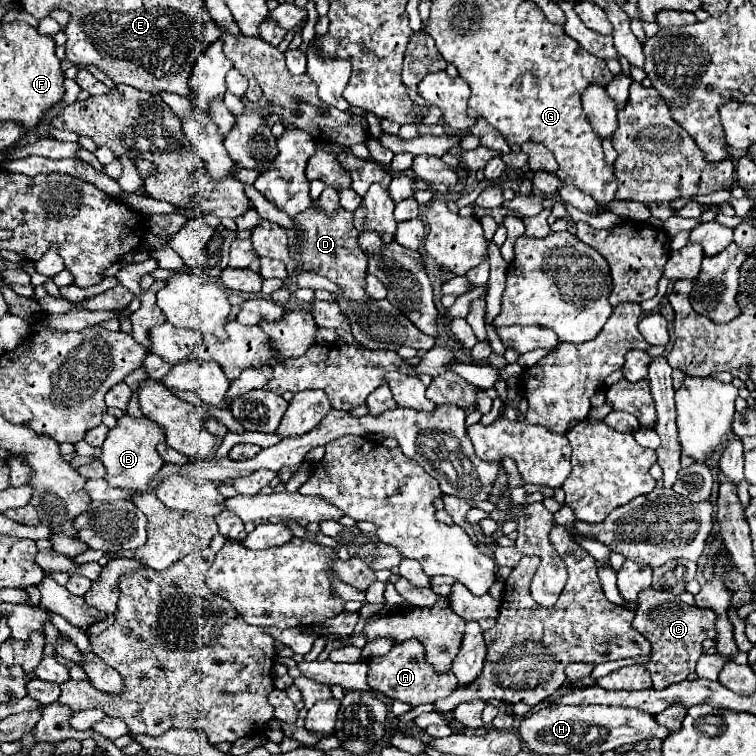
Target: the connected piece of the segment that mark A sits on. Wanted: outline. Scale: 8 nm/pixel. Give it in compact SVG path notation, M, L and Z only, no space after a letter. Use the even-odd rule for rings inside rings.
M406 639L402 643L396 643L386 655L372 657L368 661L368 667L370 667L368 681L382 681L382 693L386 697L410 703L412 707L444 699L446 695L450 695L456 689L454 673L452 671L438 673L426 661L426 653L422 649L422 643L418 643L418 639Z

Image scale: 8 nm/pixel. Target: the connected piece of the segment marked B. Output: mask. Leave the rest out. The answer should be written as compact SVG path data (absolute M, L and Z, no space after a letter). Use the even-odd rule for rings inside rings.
M124 413L116 427L108 431L106 441L102 445L102 455L100 461L106 467L106 481L112 487L120 487L120 489L130 489L136 493L146 493L148 491L148 483L152 479L154 473L160 471L160 467L164 465L162 457L156 451L156 445L164 441L164 429L146 419L146 417L130 417L128 413Z

